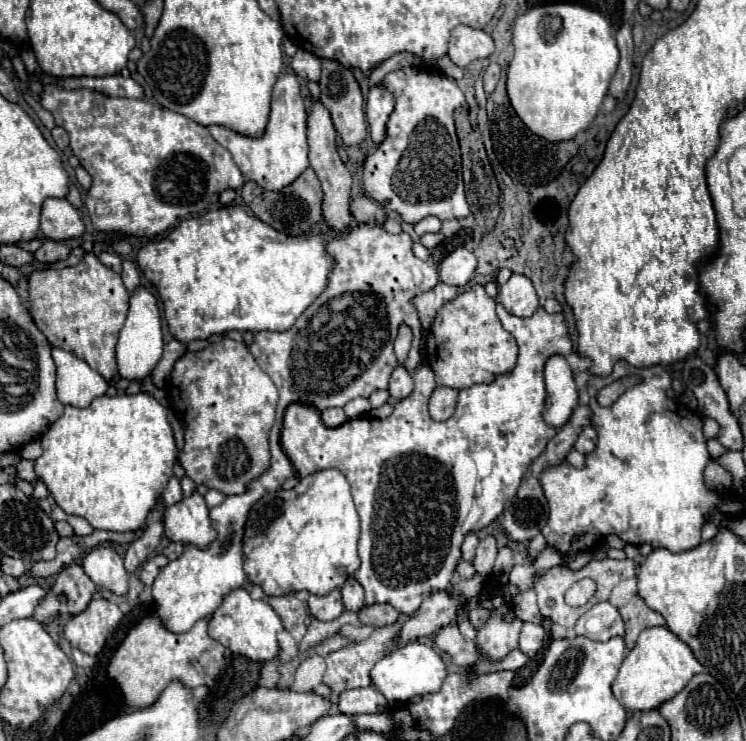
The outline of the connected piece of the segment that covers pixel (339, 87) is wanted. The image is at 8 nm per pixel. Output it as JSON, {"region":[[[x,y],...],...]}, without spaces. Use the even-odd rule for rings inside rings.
{"region":[[[323,60],[323,74],[321,74],[321,80],[319,80],[319,88],[321,88],[321,102],[331,112],[333,126],[335,126],[337,134],[341,136],[343,144],[351,146],[351,144],[363,142],[363,138],[367,134],[365,112],[363,112],[365,102],[363,102],[363,94],[359,90],[359,84],[357,84],[355,76],[351,74],[351,70],[341,66],[335,60]]]}

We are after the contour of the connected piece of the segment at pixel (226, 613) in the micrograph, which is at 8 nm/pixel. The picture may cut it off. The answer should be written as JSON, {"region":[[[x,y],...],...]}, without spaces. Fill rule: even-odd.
{"region":[[[233,590],[209,620],[209,636],[229,648],[233,654],[245,656],[253,662],[273,662],[279,654],[277,634],[283,632],[281,616],[263,600],[253,600],[247,590]]]}

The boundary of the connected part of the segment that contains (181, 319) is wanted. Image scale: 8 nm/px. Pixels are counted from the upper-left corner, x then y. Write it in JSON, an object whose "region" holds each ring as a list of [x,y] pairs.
{"region":[[[225,206],[219,210],[209,210],[197,218],[181,220],[179,226],[163,240],[143,246],[137,254],[137,264],[163,300],[165,320],[171,334],[179,342],[187,344],[191,340],[205,340],[213,334],[223,334],[229,330],[289,330],[327,288],[335,260],[327,252],[327,234],[293,236],[275,230],[257,216],[245,212],[241,206]]]}

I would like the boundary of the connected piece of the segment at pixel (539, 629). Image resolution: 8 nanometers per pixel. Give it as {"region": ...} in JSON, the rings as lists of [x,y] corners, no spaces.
{"region":[[[525,622],[523,630],[521,630],[521,636],[519,636],[519,650],[525,652],[529,658],[533,658],[543,648],[543,642],[545,642],[543,626]]]}

